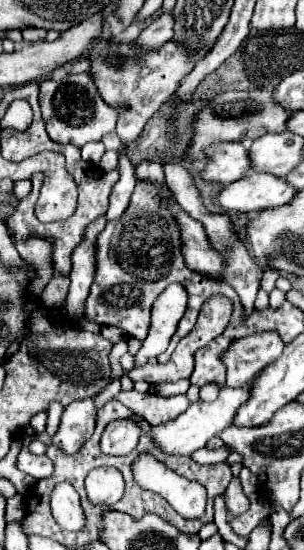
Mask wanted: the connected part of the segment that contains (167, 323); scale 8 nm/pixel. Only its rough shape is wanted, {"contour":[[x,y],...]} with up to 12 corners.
{"contour":[[170,284],[152,306],[150,334],[134,366],[168,348],[186,310],[186,290]]}

